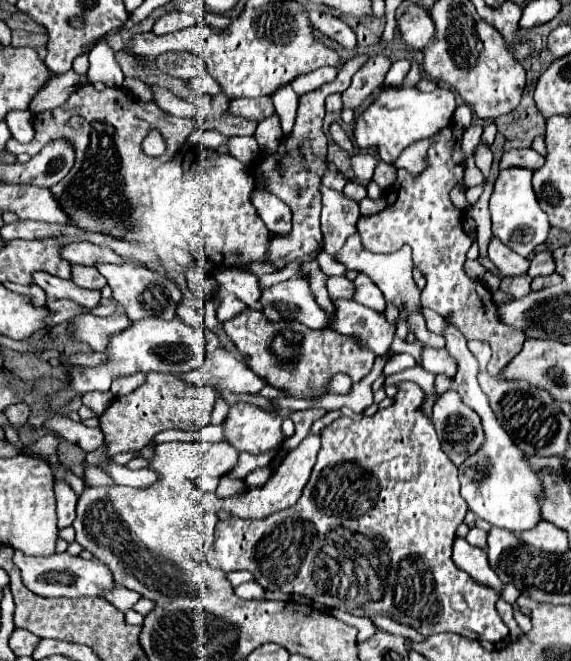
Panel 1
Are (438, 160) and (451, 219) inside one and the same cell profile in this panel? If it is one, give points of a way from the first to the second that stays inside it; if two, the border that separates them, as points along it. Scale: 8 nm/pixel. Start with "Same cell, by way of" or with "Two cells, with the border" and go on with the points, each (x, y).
Same cell, by way of (441, 215)

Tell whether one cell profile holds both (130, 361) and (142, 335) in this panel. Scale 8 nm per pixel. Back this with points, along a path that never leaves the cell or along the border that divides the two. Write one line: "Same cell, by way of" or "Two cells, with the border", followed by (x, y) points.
Same cell, by way of (136, 349)

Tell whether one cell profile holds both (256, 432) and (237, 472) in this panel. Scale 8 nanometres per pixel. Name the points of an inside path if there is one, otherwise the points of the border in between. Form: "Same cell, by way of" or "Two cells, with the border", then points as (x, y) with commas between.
Two cells, with the border (238, 453), (241, 453), (242, 451), (247, 451), (253, 454), (262, 454), (268, 453), (268, 451), (280, 447)

